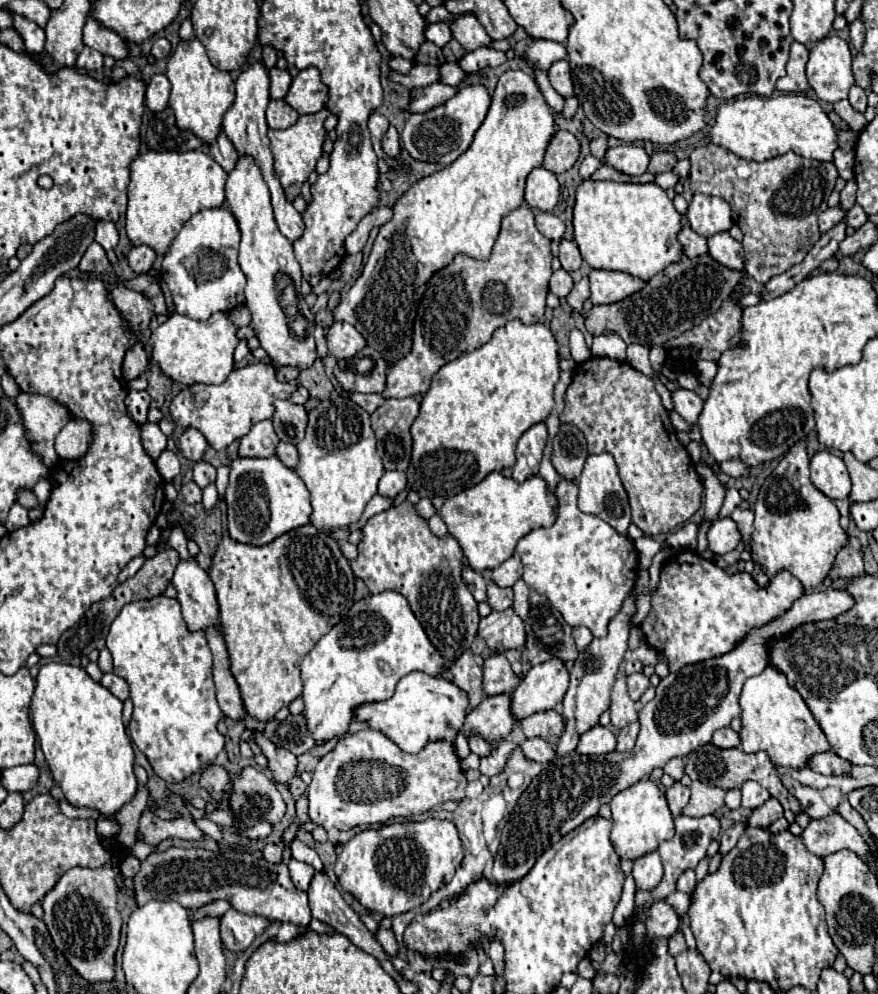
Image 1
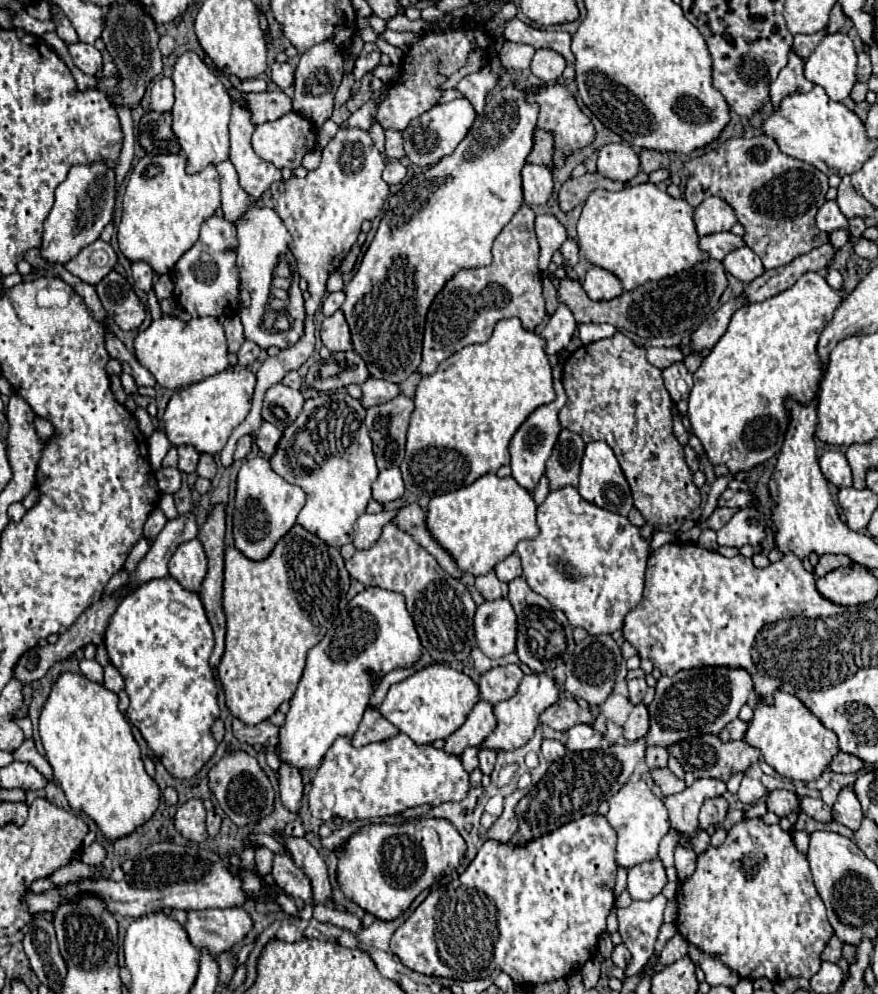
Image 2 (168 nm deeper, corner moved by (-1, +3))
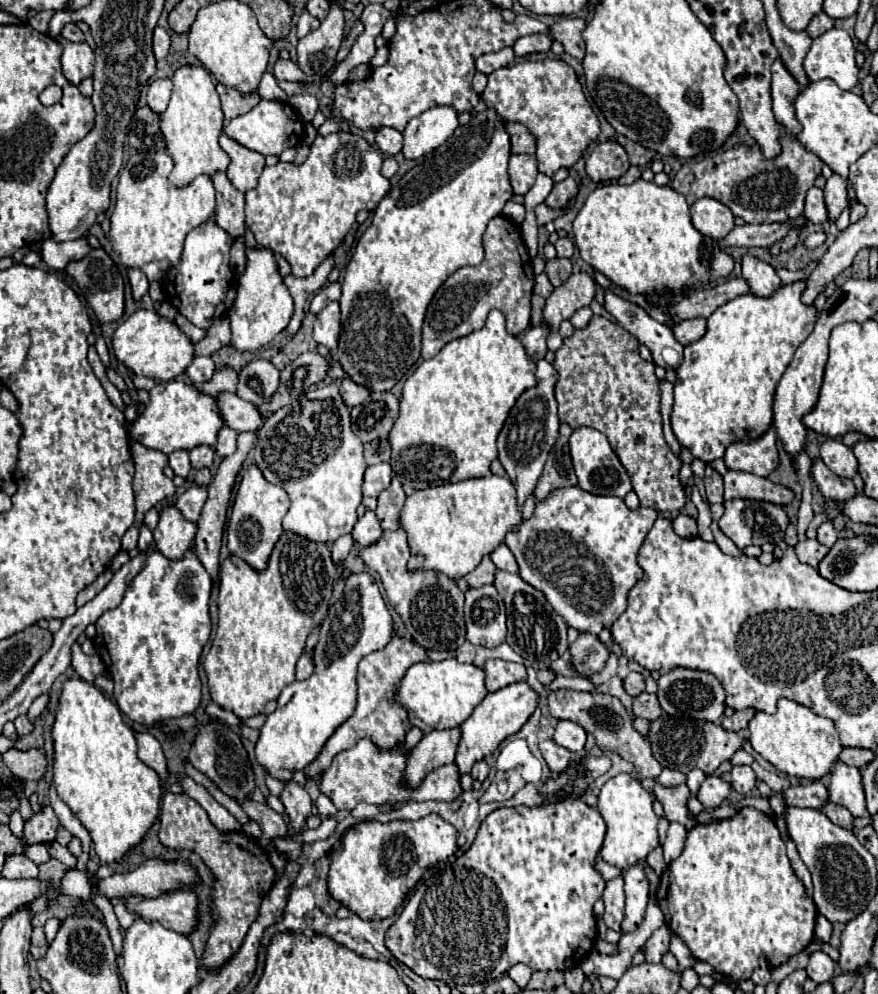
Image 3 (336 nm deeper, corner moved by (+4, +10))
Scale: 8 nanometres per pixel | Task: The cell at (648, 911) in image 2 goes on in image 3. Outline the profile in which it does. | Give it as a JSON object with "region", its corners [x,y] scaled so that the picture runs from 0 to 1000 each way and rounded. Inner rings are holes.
{"region":[[[710,879],[691,886],[689,894],[685,898],[685,904],[689,908],[687,927],[694,935],[700,935],[700,937],[705,937],[705,933],[707,933],[707,923],[710,923],[710,914],[712,914],[712,897],[708,885]]]}

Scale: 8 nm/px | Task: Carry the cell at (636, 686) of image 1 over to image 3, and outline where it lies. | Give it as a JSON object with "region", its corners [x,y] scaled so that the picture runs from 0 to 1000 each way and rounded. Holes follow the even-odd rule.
{"region":[[[719,675],[719,677],[712,681],[710,689],[712,689],[712,695],[714,695],[719,701],[726,701],[728,697],[735,695],[735,681],[732,681],[730,677]]]}

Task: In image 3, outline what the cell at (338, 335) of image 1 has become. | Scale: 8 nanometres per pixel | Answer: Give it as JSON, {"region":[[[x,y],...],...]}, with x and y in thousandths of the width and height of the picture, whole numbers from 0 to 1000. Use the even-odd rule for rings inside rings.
{"region":[[[386,303],[375,305],[359,321],[356,341],[370,347],[375,353],[384,351],[384,339],[388,333],[388,319],[386,319]]]}

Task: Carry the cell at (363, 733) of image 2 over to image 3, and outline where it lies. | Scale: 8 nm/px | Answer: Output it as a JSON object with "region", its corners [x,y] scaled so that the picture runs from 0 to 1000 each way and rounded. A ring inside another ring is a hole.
{"region":[[[448,639],[448,643],[441,647],[438,653],[413,661],[409,665],[409,671],[407,671],[407,691],[409,691],[409,695],[407,695],[404,717],[393,727],[388,727],[382,733],[382,737],[375,741],[375,745],[370,747],[370,752],[366,754],[366,758],[361,760],[361,764],[354,766],[347,772],[347,782],[356,784],[359,788],[363,788],[366,780],[375,774],[379,762],[384,758],[393,756],[393,754],[400,754],[409,743],[423,743],[436,756],[450,754],[461,743],[461,739],[464,739],[464,727],[466,727],[464,715],[450,705],[452,691],[454,691],[457,683],[461,681],[464,673],[468,669],[482,667],[482,665],[489,665],[486,653],[482,653],[473,645],[454,641],[454,639]]]}

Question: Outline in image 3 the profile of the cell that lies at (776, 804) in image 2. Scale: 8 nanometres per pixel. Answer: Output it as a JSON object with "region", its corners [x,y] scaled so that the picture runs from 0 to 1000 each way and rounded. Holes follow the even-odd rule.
{"region":[[[926,786],[926,788],[919,788],[919,790],[899,792],[892,798],[892,806],[896,810],[937,814],[937,810],[944,806],[944,798],[942,798],[942,792],[937,790],[937,786]]]}

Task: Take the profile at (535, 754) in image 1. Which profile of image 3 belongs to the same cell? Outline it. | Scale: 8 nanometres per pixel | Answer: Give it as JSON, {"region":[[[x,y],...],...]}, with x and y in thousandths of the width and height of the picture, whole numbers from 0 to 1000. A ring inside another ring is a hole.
{"region":[[[621,743],[614,747],[614,754],[618,758],[618,764],[623,766],[628,778],[641,778],[646,774],[646,770],[653,766],[650,764],[650,756],[644,752],[637,752],[632,745]]]}

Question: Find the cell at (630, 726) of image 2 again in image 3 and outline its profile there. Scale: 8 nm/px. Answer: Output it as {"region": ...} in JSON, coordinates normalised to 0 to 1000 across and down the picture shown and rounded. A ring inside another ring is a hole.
{"region":[[[730,697],[721,703],[721,717],[723,721],[732,721],[739,725],[746,725],[753,719],[753,709],[748,705],[746,697]]]}

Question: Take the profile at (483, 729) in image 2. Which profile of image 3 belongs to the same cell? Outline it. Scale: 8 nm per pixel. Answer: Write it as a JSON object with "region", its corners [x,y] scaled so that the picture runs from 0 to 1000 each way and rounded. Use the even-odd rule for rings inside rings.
{"region":[[[507,733],[507,735],[491,735],[486,737],[468,756],[464,762],[464,772],[459,776],[459,786],[468,794],[477,792],[479,786],[491,778],[493,774],[516,768],[518,756],[523,749],[525,735]]]}

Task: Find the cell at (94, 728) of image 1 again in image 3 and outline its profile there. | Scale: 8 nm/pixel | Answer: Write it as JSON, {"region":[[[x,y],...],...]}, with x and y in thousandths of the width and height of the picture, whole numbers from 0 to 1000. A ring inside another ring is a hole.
{"region":[[[79,683],[72,689],[72,697],[67,703],[67,713],[58,737],[63,749],[60,790],[65,794],[67,804],[101,836],[104,846],[108,850],[108,858],[115,864],[115,868],[138,866],[147,858],[147,854],[156,852],[165,844],[167,836],[181,822],[181,806],[183,806],[181,780],[156,762],[154,737],[140,725],[136,711],[124,701],[120,701],[115,693],[110,693],[106,687],[97,687],[95,683],[88,685]]]}

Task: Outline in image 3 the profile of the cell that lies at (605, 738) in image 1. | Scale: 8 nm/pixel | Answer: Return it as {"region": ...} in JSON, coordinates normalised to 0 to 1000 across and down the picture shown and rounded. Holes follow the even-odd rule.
{"region":[[[637,725],[632,731],[632,739],[630,745],[648,756],[662,756],[666,749],[669,737],[666,733],[662,733],[657,727],[653,725]]]}

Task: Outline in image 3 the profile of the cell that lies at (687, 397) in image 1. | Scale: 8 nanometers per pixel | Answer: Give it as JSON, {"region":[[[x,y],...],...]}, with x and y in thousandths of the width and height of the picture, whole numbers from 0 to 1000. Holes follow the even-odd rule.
{"region":[[[689,291],[689,311],[700,319],[703,327],[714,331],[728,345],[737,347],[744,355],[744,363],[757,371],[769,371],[776,365],[778,347],[771,345],[767,333],[746,323],[732,309],[705,299],[700,293]]]}

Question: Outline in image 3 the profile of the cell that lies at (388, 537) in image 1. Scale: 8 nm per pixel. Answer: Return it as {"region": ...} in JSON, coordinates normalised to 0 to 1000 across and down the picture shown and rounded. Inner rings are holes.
{"region":[[[459,532],[436,536],[436,540],[411,554],[413,564],[425,570],[436,585],[441,607],[457,619],[470,645],[484,653],[518,655],[530,647],[530,625],[527,625],[527,595],[521,587],[505,576],[495,574],[464,574],[466,548]]]}

